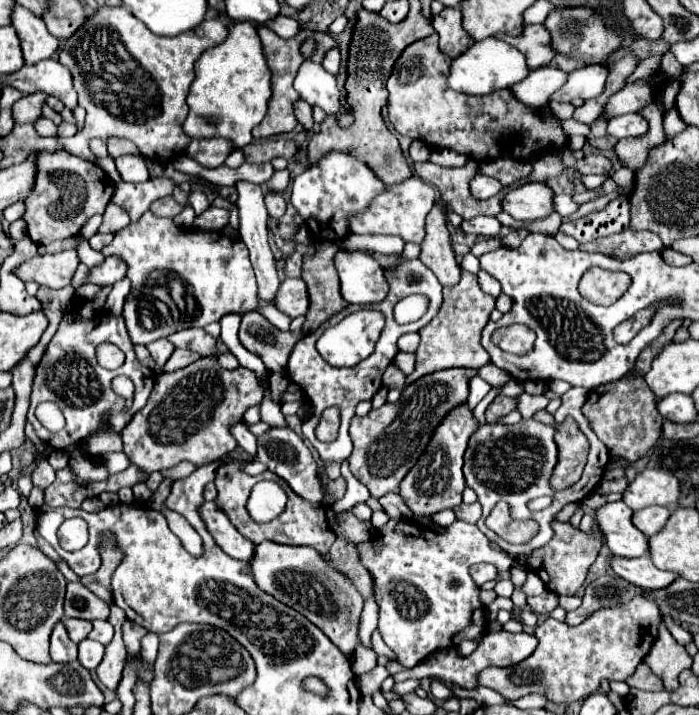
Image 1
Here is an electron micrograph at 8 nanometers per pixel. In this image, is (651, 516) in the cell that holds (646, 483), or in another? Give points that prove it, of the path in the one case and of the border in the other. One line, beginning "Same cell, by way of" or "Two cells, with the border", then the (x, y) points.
Two cells, with the border (633, 512), (639, 511), (640, 509), (645, 509), (646, 507), (652, 505), (669, 507), (672, 509)

